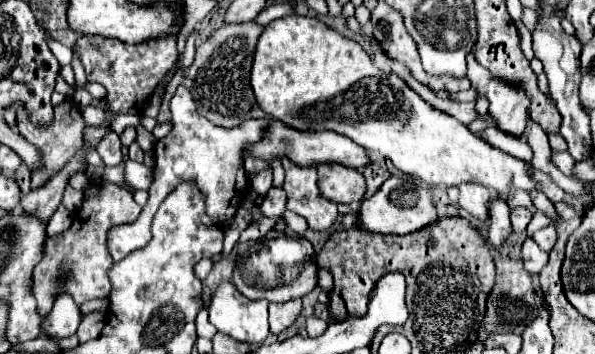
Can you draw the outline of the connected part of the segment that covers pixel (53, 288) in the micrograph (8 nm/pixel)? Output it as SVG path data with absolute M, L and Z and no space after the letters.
M101 182L91 184L83 190L83 204L71 228L55 238L45 240L43 258L37 268L33 268L33 296L37 300L37 310L41 312L41 318L49 314L53 300L61 296L61 292L69 292L69 296L73 296L77 304L109 296L111 282L107 270L113 264L113 258L105 244L107 230L111 226L134 222L139 212L141 206L133 200L133 194L117 184Z

